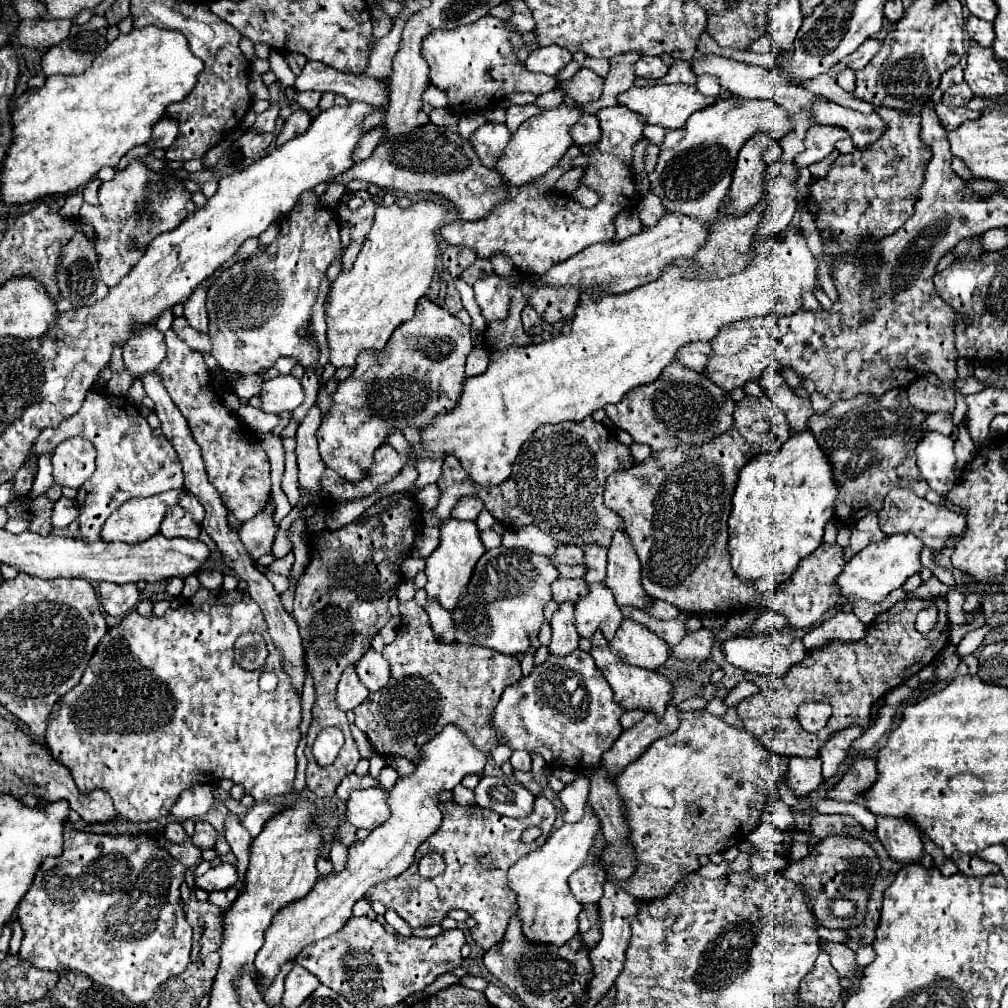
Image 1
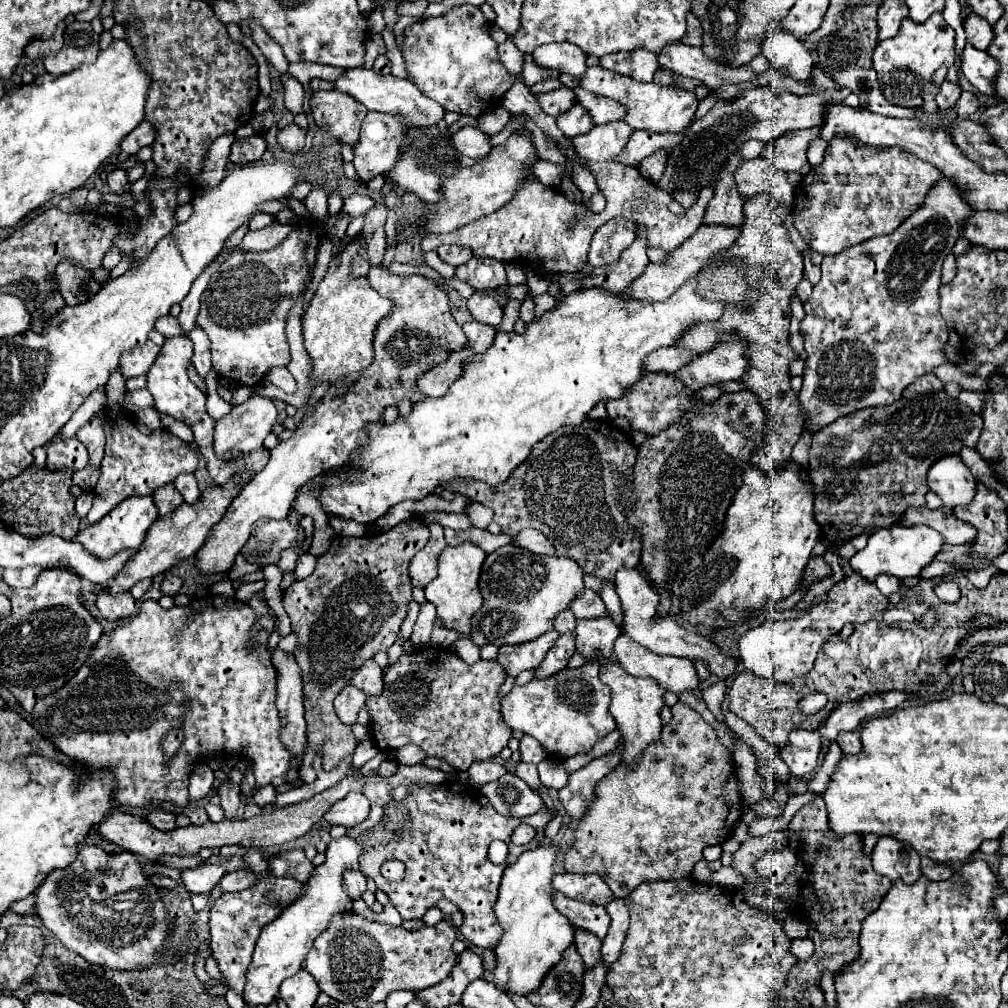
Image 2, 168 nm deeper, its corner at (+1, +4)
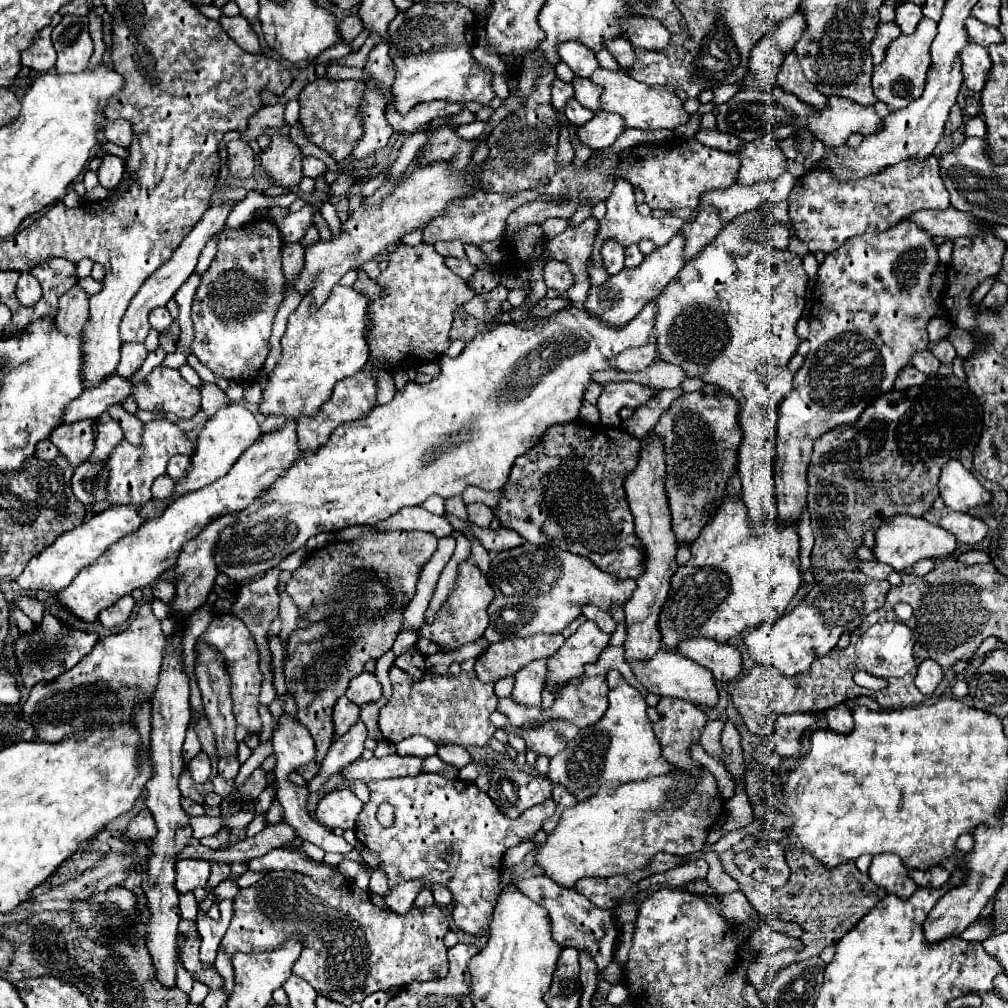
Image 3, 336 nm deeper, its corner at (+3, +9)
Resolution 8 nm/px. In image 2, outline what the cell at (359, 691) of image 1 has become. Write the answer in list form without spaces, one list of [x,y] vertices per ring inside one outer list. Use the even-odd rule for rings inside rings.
[[[345,685],[345,689],[335,699],[335,713],[345,725],[357,723],[357,713],[365,705],[365,693],[361,693],[353,685]]]

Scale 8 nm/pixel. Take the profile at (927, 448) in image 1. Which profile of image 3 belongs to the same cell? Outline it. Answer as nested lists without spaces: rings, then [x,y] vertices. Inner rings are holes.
[[[949,460],[943,466],[939,478],[939,496],[951,510],[957,512],[967,512],[977,504],[991,502],[991,494],[959,460]]]

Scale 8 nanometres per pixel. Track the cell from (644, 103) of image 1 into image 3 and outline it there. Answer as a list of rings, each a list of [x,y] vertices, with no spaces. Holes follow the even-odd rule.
[[[597,68],[591,74],[591,80],[605,88],[601,96],[601,108],[607,112],[617,112],[625,118],[627,128],[641,128],[641,130],[655,130],[655,128],[667,128],[675,130],[677,126],[683,126],[689,122],[689,112],[683,108],[683,102],[677,98],[671,86],[647,86],[643,82],[633,80],[623,70],[607,70]]]

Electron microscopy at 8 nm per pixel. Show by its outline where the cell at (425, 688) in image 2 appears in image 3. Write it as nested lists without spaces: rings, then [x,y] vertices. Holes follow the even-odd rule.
[[[395,664],[389,670],[389,680],[393,684],[393,694],[379,710],[379,730],[389,742],[395,744],[413,734],[421,734],[437,746],[459,744],[463,748],[485,748],[493,738],[495,726],[489,722],[489,714],[497,708],[499,700],[493,692],[493,682],[481,682],[475,672],[461,672],[459,676],[425,672],[423,680],[415,680]]]

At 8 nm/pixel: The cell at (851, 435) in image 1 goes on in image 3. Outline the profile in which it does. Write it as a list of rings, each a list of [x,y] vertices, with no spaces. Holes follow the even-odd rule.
[[[931,376],[923,386],[917,388],[909,388],[905,392],[895,392],[895,398],[887,398],[881,396],[877,398],[871,406],[865,408],[865,412],[861,414],[861,418],[857,420],[857,424],[847,424],[847,426],[837,426],[829,432],[825,432],[819,440],[815,440],[813,446],[813,456],[811,456],[811,464],[809,464],[809,472],[807,472],[807,484],[809,484],[809,492],[807,492],[807,506],[811,512],[811,528],[813,528],[813,536],[815,536],[815,546],[811,552],[811,564],[815,566],[815,580],[819,582],[827,572],[835,572],[835,570],[857,570],[855,562],[849,562],[851,558],[855,558],[855,548],[861,544],[861,538],[867,530],[877,530],[879,524],[895,514],[909,514],[909,516],[923,516],[933,500],[937,498],[937,480],[939,480],[939,472],[941,466],[951,460],[957,458],[961,460],[969,470],[973,468],[971,460],[973,460],[973,450],[975,444],[979,440],[979,432],[983,430],[983,412],[979,408],[979,400],[975,400],[975,396],[971,394],[967,382],[959,380],[957,376]]]

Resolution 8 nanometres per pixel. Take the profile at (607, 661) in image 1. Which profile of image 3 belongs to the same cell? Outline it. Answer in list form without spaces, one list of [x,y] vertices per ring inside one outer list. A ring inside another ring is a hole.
[[[621,678],[621,682],[609,690],[607,714],[599,720],[599,724],[579,730],[567,748],[551,760],[547,776],[553,782],[563,784],[577,796],[577,800],[585,800],[609,780],[631,782],[667,772],[671,772],[671,766],[659,754],[659,740],[653,732],[651,720],[647,718],[647,702],[637,688]]]

